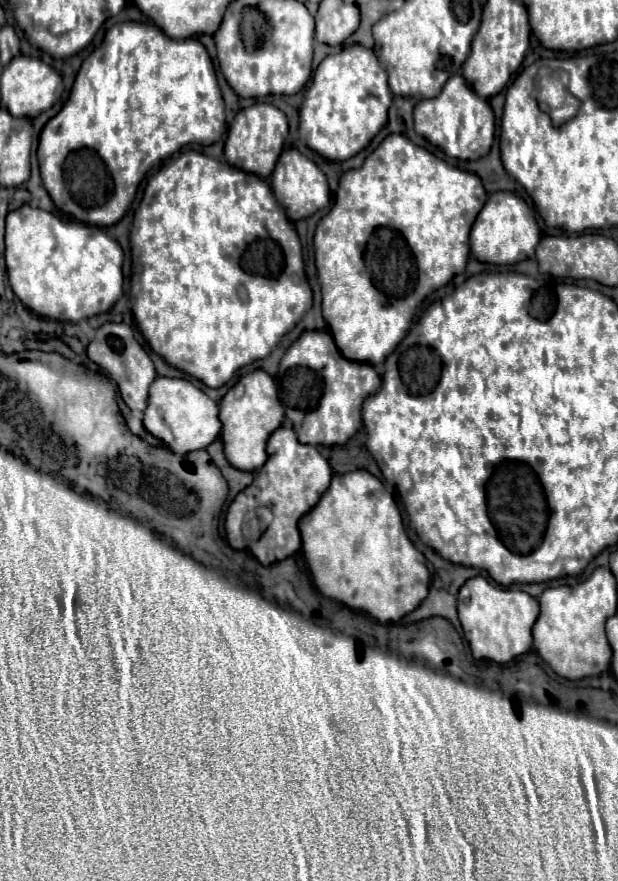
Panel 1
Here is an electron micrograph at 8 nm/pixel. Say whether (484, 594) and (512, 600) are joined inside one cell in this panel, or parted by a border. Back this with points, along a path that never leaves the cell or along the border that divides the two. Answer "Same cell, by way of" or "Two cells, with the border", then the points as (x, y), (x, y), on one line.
Same cell, by way of (498, 596)

